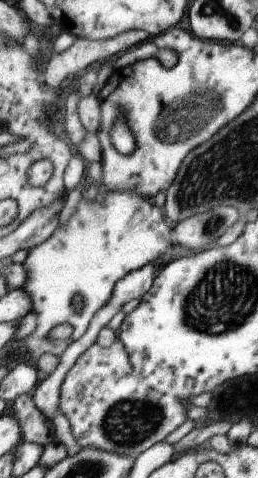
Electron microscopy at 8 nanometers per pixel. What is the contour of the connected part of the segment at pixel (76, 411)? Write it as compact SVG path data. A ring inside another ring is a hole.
M120 338L108 348L98 343L91 346L70 369L61 386L61 409L70 421L73 435L80 448L96 447L106 452L137 457L157 442L163 441L168 434L180 428L188 420L188 410L191 405L172 395L164 395L150 388L135 372L125 344Z

